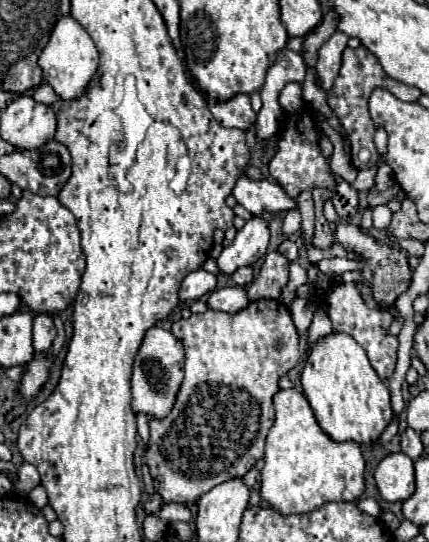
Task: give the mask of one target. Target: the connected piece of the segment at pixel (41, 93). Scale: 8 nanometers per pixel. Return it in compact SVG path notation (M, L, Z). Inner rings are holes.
M40 84L36 90L34 90L34 100L38 100L38 102L42 102L42 104L48 104L48 106L52 106L56 100L58 100L58 96L56 96L56 92L52 90L52 86L50 84Z

